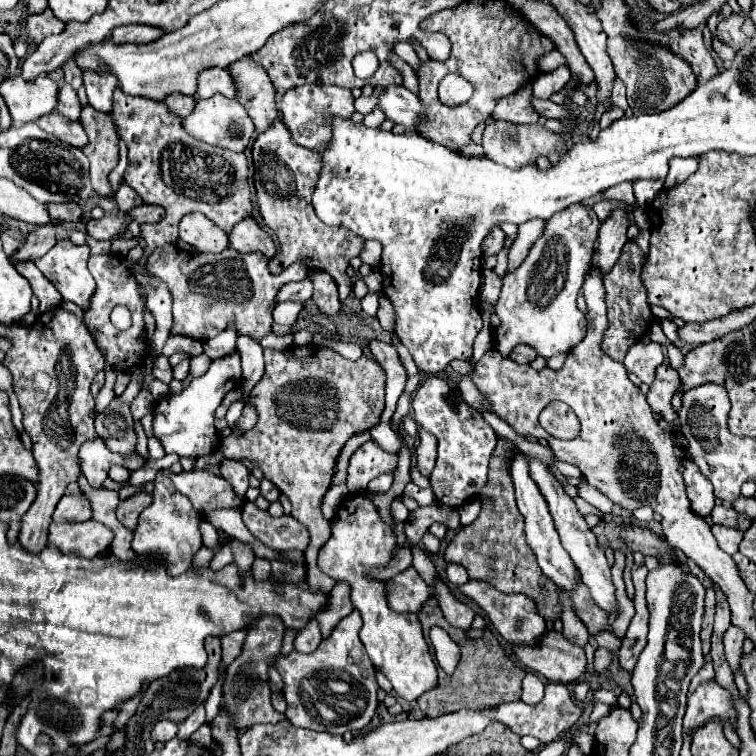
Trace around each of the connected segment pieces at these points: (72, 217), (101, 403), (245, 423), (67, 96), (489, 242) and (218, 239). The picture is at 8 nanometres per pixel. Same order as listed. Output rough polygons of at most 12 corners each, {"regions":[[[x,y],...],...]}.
{"regions":[[[78,203],[46,205],[52,219],[78,223],[82,207]],[[106,364],[105,383],[95,397],[96,414],[115,397],[115,369]],[[244,405],[240,427],[252,429],[258,421],[256,407]],[[66,83],[58,95],[58,113],[70,121],[80,119],[82,105]],[[494,227],[482,243],[484,255],[496,255],[504,245],[504,231]],[[202,213],[180,221],[178,237],[202,253],[220,253],[228,235]]]}

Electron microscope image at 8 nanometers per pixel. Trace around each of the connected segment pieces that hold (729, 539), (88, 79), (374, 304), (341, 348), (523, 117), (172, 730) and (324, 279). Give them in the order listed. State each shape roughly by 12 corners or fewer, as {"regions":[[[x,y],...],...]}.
{"regions":[[[712,525],[720,549],[728,555],[738,551],[742,531]],[[84,75],[90,107],[110,115],[114,75]],[[368,293],[362,299],[362,311],[376,315],[378,293]],[[328,339],[326,343],[346,359],[360,359],[362,347],[352,341]],[[532,83],[502,97],[492,119],[536,123],[540,115],[530,107]],[[162,721],[154,727],[154,741],[166,743],[176,737],[178,725]],[[324,271],[310,275],[312,301],[332,317],[340,311],[334,279]]]}

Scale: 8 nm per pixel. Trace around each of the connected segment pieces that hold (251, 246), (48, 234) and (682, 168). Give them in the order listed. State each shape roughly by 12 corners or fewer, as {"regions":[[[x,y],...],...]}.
{"regions":[[[244,219],[230,233],[238,253],[274,257],[272,237],[254,219]],[[54,225],[28,233],[12,261],[36,261],[56,245]],[[696,157],[670,159],[664,187],[682,183],[698,169]]]}

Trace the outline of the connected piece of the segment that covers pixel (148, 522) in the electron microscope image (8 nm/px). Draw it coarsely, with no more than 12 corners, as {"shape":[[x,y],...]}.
{"shape":[[158,471],[134,529],[136,553],[166,553],[170,575],[192,565],[202,515]]}

